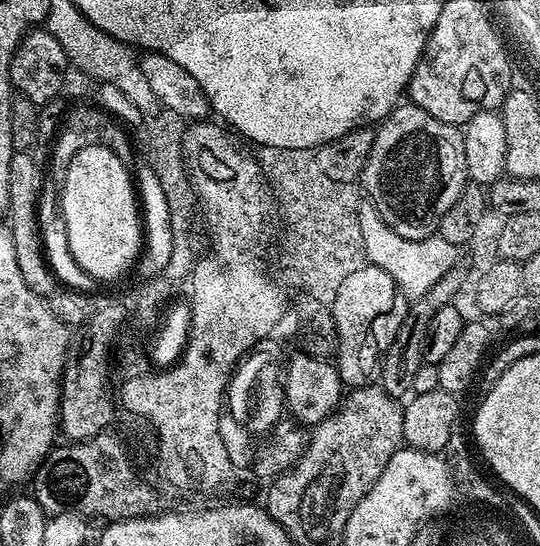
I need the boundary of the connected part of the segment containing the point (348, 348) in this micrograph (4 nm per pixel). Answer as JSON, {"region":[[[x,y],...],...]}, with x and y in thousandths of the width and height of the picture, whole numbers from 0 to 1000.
{"region":[[[678,484],[663,491],[663,498],[648,498],[648,505],[633,513],[633,520],[613,540],[611,559],[622,595],[619,668],[628,678],[639,709],[674,709],[702,701],[711,650],[733,621],[737,601],[757,564],[737,520],[730,520],[722,498],[707,498],[707,491]]]}

